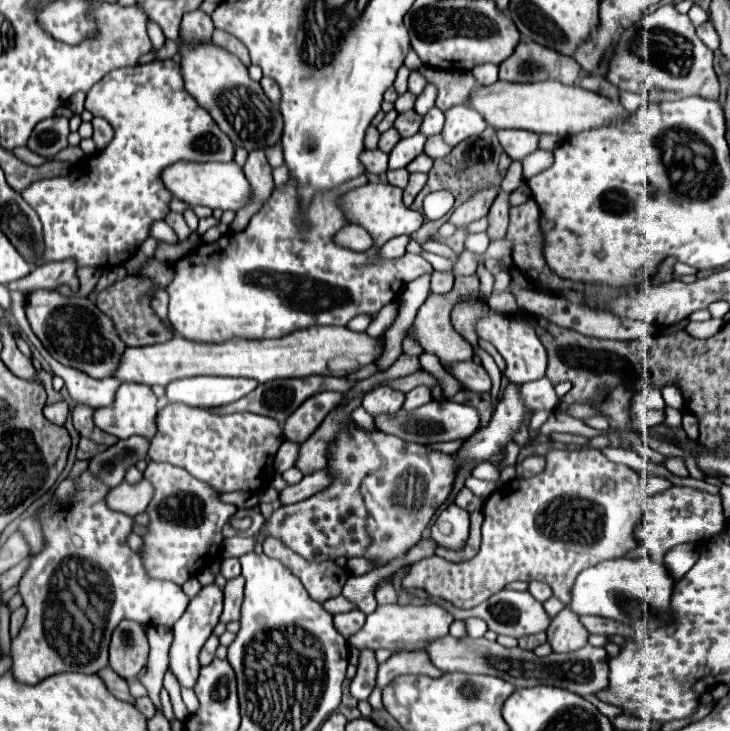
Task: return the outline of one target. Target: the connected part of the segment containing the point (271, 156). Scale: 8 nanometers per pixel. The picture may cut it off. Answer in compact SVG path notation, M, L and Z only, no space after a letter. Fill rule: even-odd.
M280 142L274 144L274 148L266 148L266 158L272 164L272 168L278 168L284 164L284 154L282 154L282 146Z

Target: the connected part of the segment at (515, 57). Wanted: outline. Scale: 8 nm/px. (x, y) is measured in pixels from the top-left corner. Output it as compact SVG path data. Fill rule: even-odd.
M520 42L512 56L500 64L500 80L506 82L556 80L562 84L576 84L580 72L582 68L572 56L562 56L534 42Z

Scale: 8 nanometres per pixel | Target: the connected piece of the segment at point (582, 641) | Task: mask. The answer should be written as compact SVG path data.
M570 608L558 612L548 628L548 642L554 652L574 652L588 644L588 636L590 632L586 632L578 614L570 612Z

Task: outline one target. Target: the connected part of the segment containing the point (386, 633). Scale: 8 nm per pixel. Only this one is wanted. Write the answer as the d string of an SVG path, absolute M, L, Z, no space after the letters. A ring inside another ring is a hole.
M424 604L424 606L378 606L376 612L368 614L366 624L350 638L350 646L354 648L388 648L396 652L398 648L416 650L418 644L426 644L426 640L438 640L438 636L446 636L450 624L454 622L454 616L448 614L444 608L436 604Z

